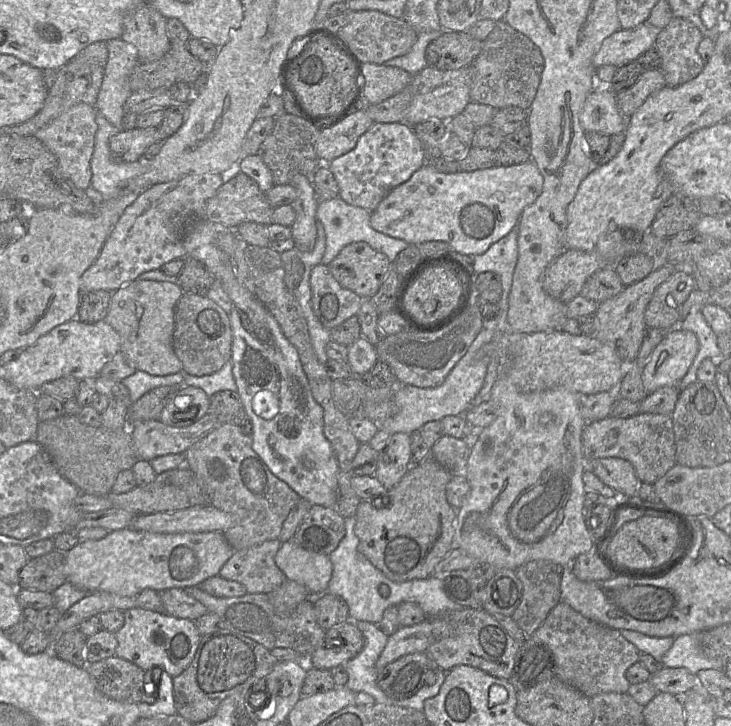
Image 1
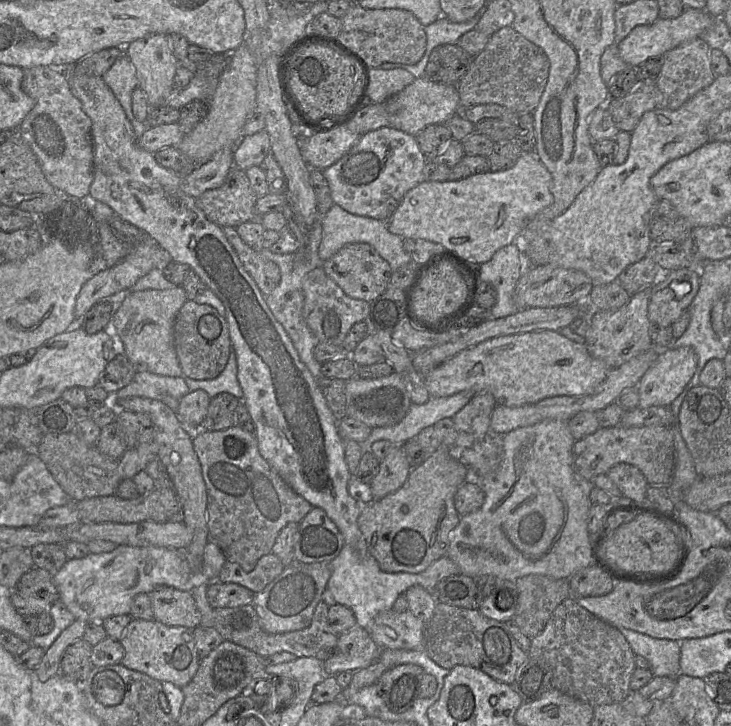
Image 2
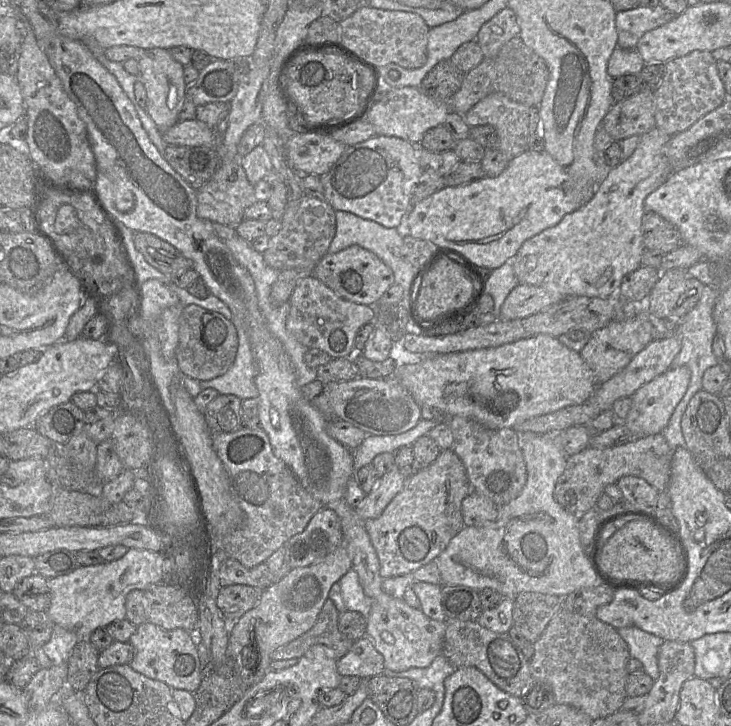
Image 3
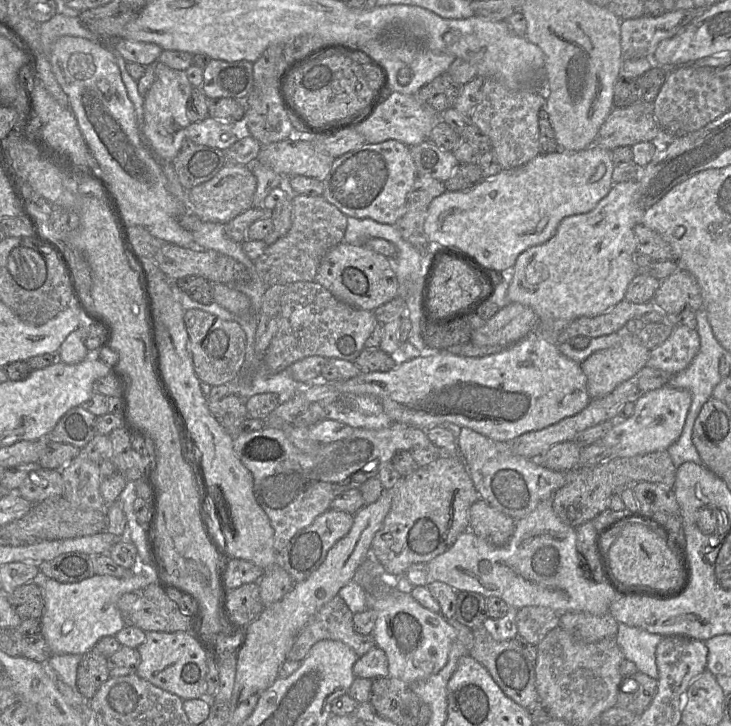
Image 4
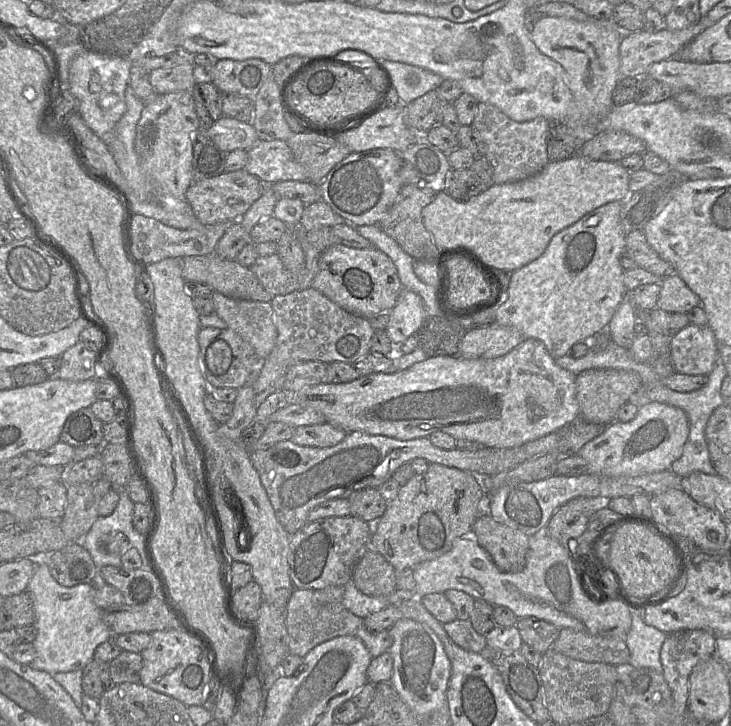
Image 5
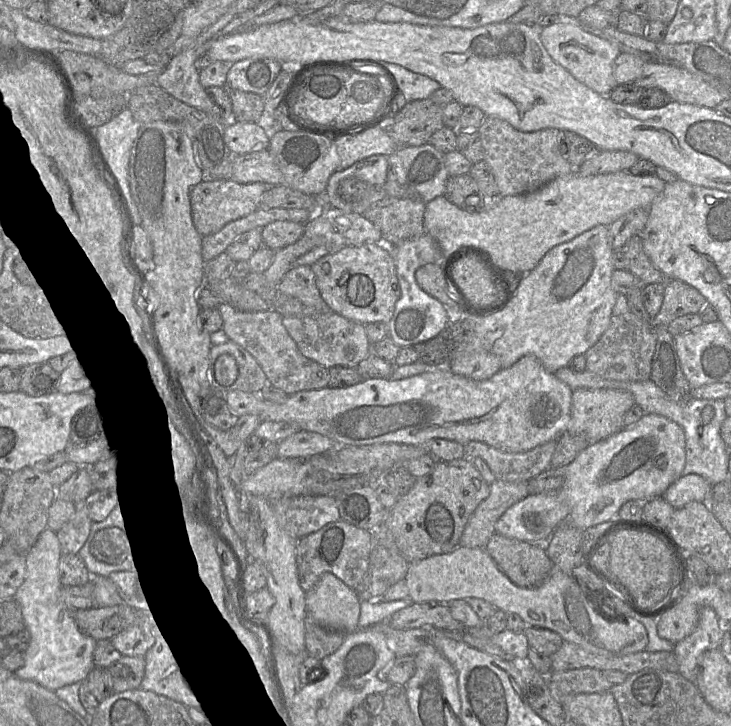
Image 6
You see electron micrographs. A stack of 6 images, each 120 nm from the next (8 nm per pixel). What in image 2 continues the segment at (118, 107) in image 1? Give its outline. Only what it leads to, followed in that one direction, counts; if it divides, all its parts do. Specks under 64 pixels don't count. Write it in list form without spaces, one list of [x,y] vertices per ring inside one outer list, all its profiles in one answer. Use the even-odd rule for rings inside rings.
[[[122,54],[103,75],[102,79],[121,104],[133,130],[141,136],[148,128],[145,122],[138,121],[132,113],[132,94],[138,87],[136,70],[126,54]]]

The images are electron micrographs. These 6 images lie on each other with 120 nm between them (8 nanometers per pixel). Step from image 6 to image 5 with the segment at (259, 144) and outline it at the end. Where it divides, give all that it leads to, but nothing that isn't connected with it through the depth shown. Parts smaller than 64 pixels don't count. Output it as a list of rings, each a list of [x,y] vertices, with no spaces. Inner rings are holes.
[[[222,116],[208,132],[216,145],[226,153],[237,149],[248,151],[259,141],[251,124],[229,117]]]

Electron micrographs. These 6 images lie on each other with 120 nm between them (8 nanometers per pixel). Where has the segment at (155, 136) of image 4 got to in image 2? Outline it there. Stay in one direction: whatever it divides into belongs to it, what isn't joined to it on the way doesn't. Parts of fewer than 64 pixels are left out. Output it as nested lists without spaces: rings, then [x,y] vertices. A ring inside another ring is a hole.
[[[153,34],[127,45],[126,55],[136,70],[138,87],[145,93],[150,108],[158,108],[174,87],[174,77],[179,67],[169,38]]]

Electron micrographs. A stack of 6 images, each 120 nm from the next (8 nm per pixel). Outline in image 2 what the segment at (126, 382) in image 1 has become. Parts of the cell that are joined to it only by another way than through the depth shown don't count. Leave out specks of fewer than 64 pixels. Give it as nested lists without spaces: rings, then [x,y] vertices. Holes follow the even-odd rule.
[[[138,371],[132,381],[119,389],[116,393],[110,393],[112,404],[128,397],[143,397],[162,400],[165,396],[172,396],[180,400],[188,394],[188,388],[183,377],[163,376],[149,371]]]

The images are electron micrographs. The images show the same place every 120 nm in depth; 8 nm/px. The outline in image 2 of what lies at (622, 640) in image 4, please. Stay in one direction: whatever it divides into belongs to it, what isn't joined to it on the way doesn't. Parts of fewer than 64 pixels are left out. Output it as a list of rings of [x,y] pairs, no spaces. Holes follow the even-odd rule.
[[[618,628],[636,655],[645,657],[655,676],[677,678],[680,675],[680,643],[676,640],[653,638],[649,635]]]

